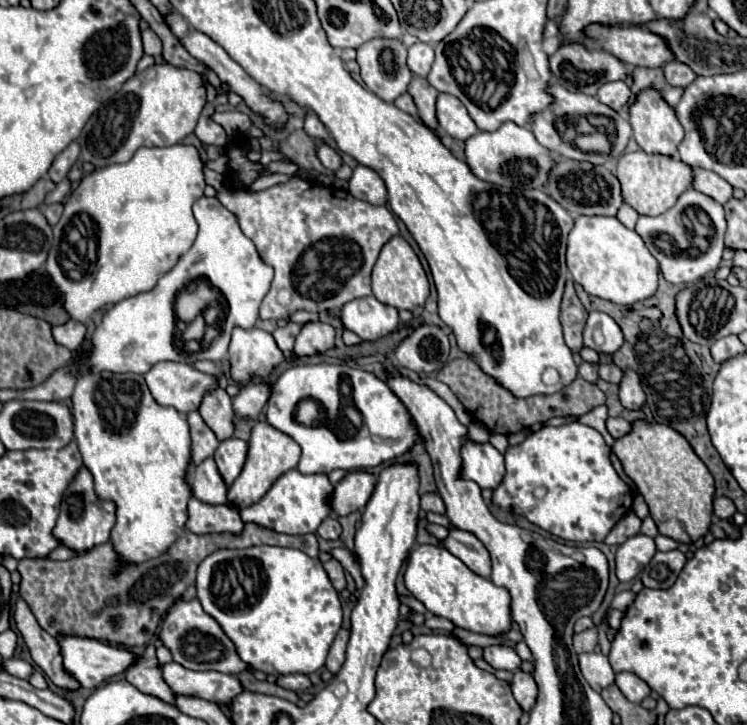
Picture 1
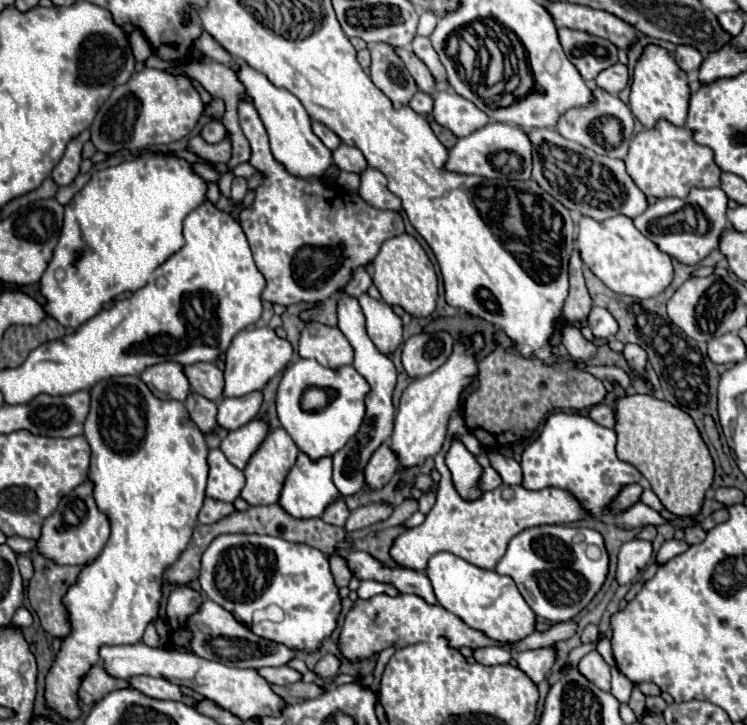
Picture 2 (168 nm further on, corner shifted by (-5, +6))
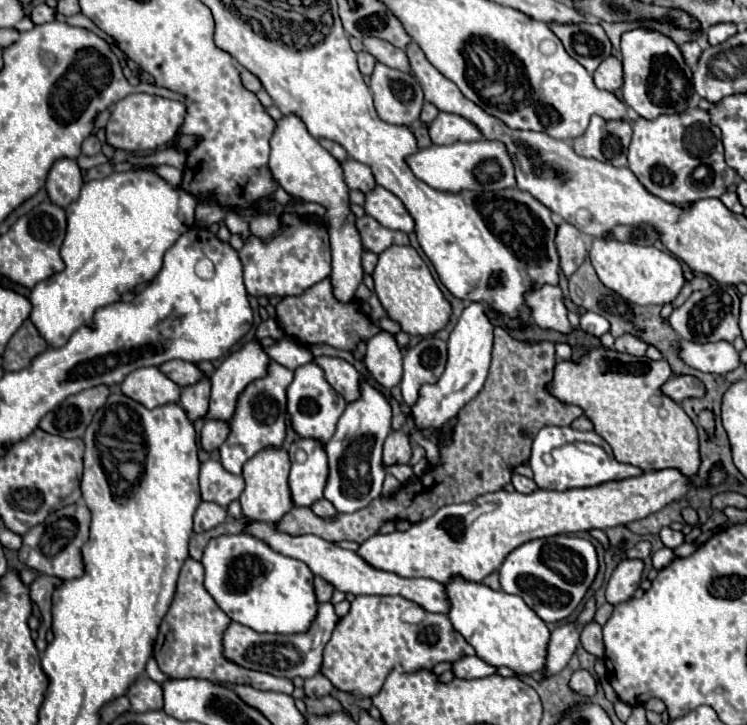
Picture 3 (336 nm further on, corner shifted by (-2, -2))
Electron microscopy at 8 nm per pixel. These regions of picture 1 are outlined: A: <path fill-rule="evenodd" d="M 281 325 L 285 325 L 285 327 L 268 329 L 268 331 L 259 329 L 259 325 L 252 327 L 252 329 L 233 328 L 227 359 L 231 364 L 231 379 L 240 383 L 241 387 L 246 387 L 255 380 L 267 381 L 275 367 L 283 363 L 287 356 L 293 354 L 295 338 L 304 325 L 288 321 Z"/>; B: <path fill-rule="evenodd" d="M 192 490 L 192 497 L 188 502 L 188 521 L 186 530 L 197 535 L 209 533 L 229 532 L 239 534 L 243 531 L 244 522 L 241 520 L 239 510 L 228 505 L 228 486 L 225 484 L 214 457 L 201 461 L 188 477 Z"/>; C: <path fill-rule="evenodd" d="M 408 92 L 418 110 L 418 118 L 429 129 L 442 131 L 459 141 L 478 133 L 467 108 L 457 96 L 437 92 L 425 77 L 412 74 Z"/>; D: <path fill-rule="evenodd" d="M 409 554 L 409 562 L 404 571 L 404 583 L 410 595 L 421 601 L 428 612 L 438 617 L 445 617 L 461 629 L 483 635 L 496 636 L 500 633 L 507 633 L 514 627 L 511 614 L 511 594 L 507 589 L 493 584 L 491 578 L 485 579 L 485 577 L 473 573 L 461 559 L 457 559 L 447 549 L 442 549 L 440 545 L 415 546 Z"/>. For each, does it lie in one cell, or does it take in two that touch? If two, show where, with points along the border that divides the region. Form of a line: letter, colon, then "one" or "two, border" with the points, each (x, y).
A: two, border (271, 330), (272, 338), (287, 355)
B: two, border (192, 496), (208, 504), (227, 504)
C: two, border (439, 92), (435, 99), (435, 115), (439, 130)
D: one

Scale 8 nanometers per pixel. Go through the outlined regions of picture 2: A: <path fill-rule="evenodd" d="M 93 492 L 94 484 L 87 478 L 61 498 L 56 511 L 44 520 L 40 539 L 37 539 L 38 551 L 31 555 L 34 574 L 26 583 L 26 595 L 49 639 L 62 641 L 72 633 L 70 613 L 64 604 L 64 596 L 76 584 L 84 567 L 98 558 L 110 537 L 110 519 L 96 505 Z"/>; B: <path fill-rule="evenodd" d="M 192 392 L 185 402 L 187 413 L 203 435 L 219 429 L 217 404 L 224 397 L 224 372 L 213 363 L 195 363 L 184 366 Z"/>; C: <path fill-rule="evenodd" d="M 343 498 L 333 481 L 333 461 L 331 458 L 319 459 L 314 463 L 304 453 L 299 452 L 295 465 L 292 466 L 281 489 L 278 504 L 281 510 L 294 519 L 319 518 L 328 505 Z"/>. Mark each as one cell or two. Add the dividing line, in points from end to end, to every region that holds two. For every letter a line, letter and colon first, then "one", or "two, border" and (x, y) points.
A: two, border (37, 553), (40, 552), (60, 564), (81, 564), (92, 560)
B: two, border (192, 391), (201, 394), (216, 404)
C: one

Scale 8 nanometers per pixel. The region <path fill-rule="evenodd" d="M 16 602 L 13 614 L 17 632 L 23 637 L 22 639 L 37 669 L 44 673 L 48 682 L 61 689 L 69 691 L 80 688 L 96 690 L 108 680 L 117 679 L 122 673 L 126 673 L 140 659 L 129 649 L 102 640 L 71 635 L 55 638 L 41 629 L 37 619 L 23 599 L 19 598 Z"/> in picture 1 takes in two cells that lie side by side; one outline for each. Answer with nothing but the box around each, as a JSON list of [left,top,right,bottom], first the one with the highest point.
[[14,599,81,690],[56,635,140,690]]

